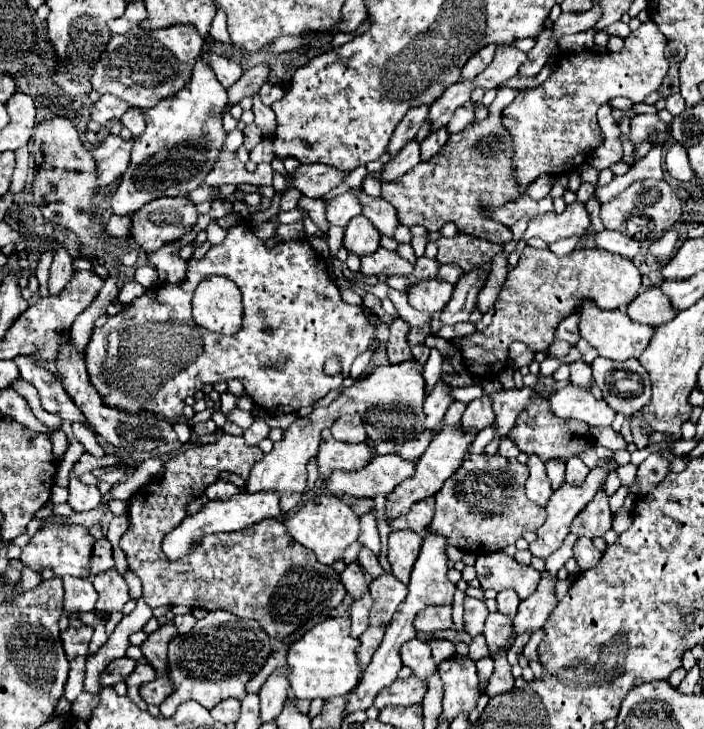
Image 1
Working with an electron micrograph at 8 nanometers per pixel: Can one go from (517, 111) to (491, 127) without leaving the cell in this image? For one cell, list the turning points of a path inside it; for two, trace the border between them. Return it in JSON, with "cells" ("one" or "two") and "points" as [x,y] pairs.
{"cells":"two","points":[[518,90],[518,97],[512,103],[509,103],[502,112],[502,124],[509,130],[513,140],[515,177]]}

